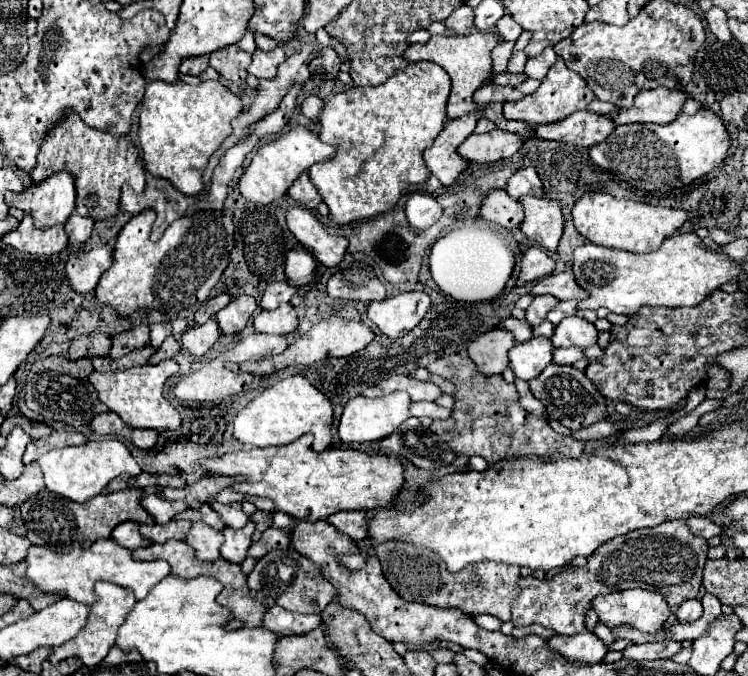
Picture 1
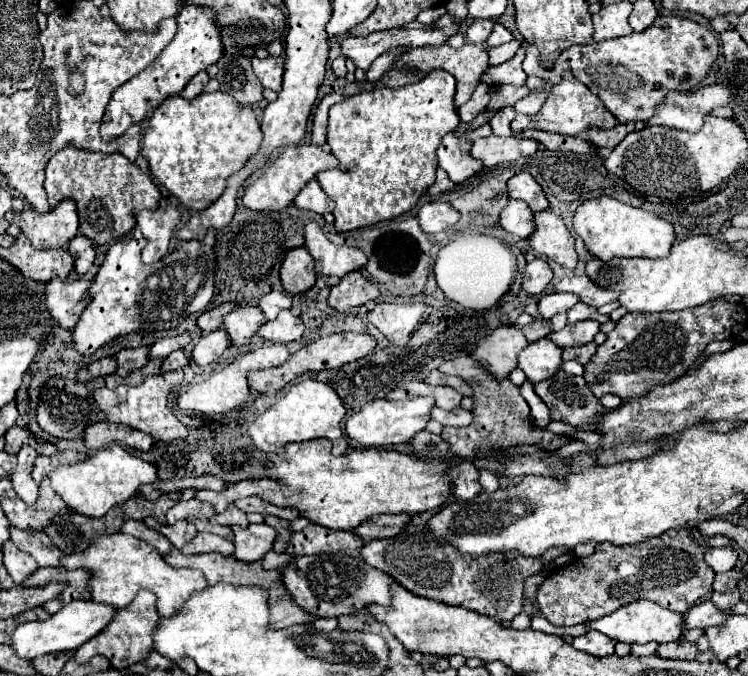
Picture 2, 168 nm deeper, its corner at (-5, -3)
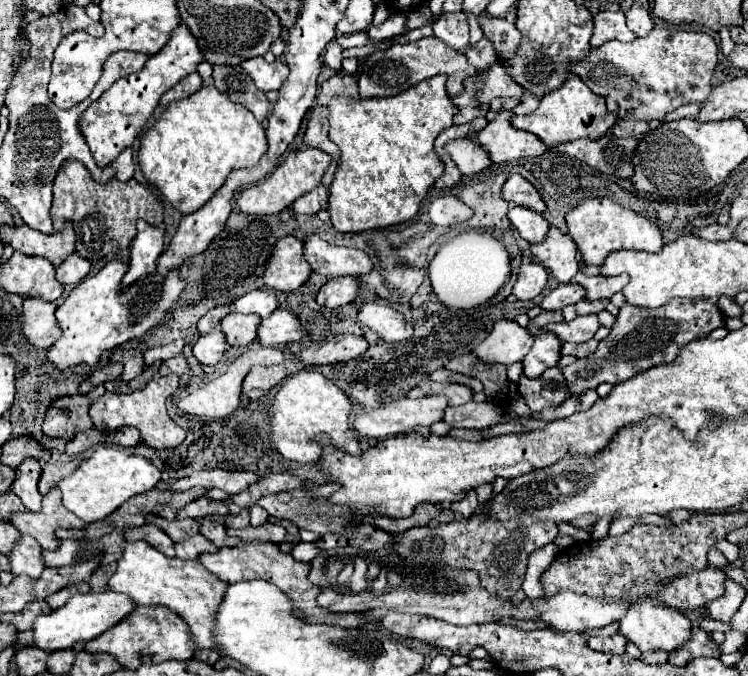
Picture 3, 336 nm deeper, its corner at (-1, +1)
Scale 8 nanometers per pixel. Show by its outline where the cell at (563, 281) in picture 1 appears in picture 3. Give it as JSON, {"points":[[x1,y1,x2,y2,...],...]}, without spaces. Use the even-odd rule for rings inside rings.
{"points":[[577,272,577,276,573,278,573,282,585,286,589,300,599,300,599,298,611,298,615,292,623,290,623,286,629,282,629,276,619,274,619,276,605,278,601,274,585,276,583,272]]}

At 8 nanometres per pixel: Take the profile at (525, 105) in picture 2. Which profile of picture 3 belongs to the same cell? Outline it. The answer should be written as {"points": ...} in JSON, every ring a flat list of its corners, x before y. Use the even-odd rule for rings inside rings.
{"points":[[502,111,477,136,477,142,489,150,493,162,511,162,521,158,537,158,547,148,537,136,511,126,512,111]]}

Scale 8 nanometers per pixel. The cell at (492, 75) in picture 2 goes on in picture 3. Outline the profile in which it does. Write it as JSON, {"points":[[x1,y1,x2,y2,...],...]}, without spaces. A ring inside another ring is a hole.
{"points":[[495,62,483,76,465,78,465,90,453,98,459,114,453,116,453,124,469,124,471,120,485,116,493,98,521,98,523,92,517,88,513,78,505,72,501,62]]}

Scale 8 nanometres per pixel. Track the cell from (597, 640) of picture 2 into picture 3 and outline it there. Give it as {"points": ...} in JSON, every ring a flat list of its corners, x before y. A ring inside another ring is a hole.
{"points":[[623,634,607,636,607,638,589,638,589,646,597,652,611,652,611,654,623,654,627,646,627,638]]}

